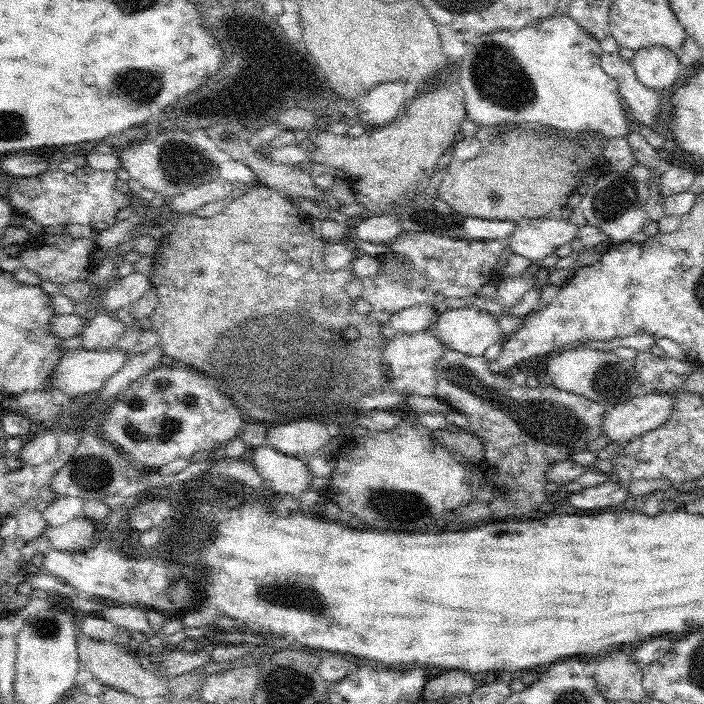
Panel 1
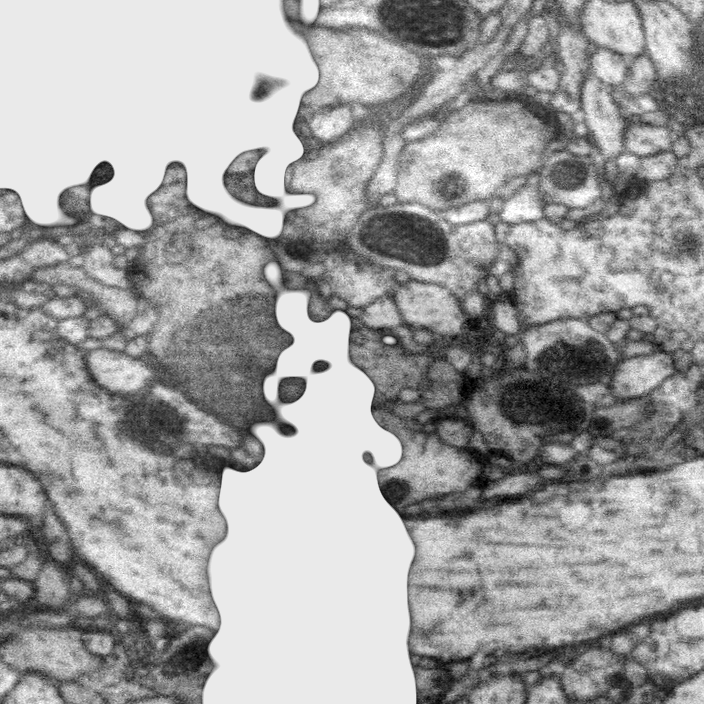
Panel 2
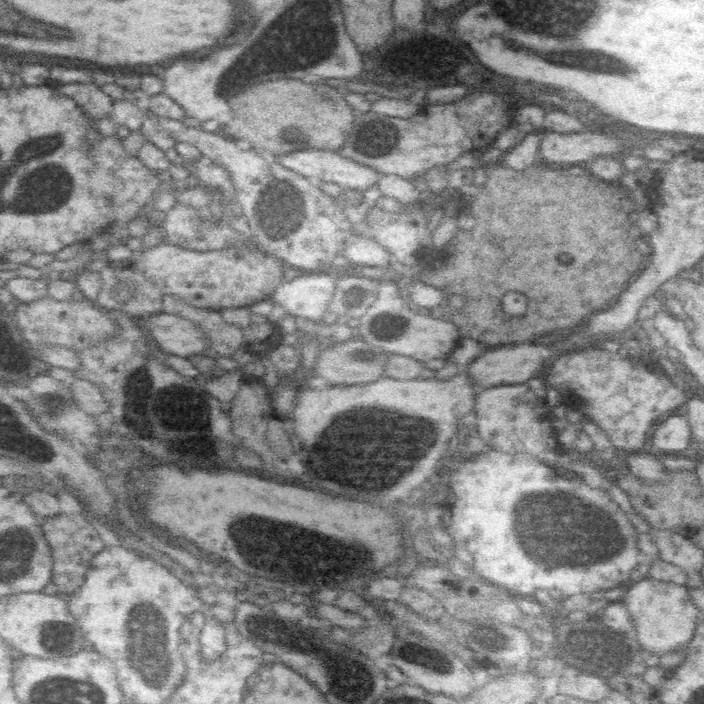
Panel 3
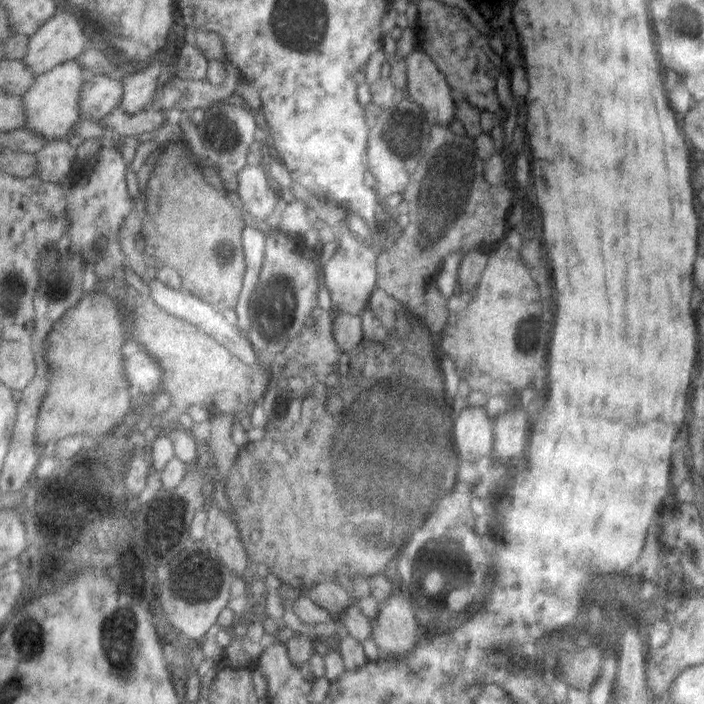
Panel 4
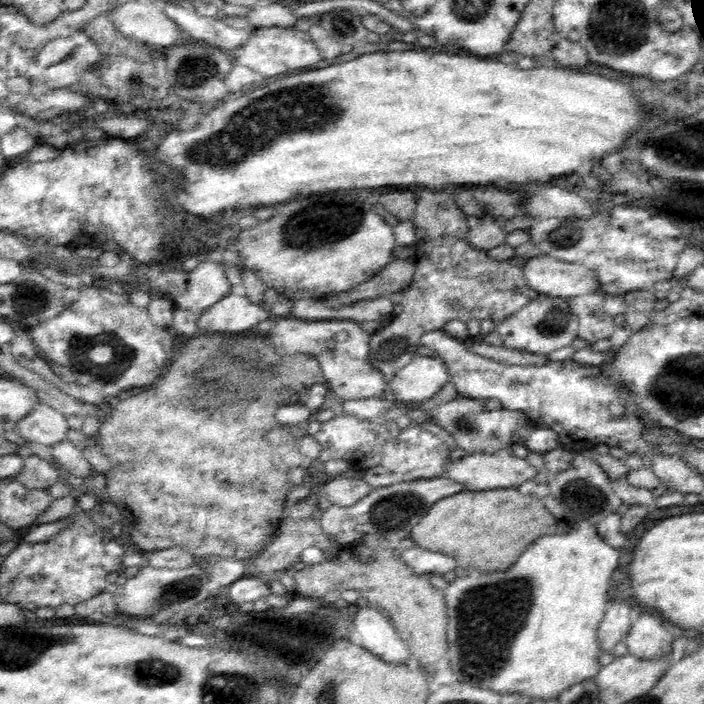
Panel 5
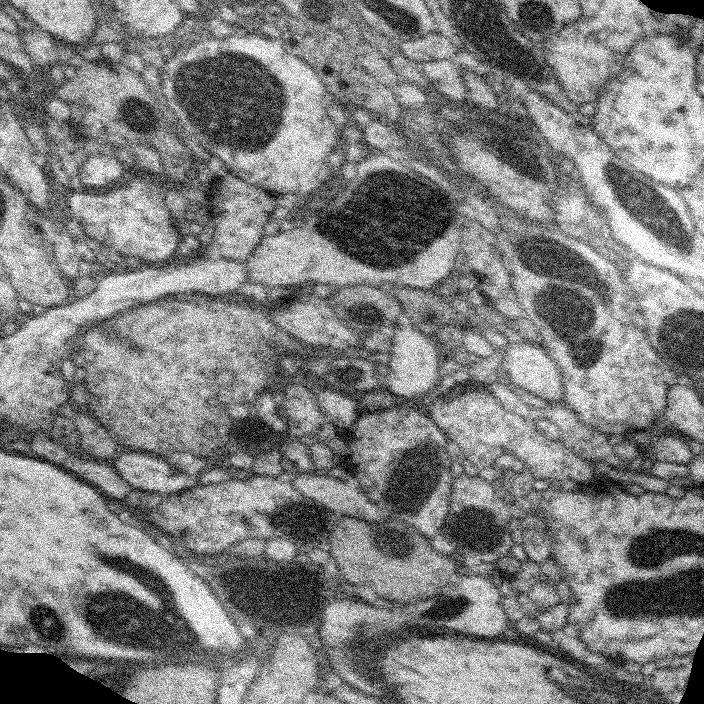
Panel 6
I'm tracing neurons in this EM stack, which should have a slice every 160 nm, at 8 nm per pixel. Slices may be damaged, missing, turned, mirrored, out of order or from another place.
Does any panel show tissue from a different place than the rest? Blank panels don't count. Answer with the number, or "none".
none

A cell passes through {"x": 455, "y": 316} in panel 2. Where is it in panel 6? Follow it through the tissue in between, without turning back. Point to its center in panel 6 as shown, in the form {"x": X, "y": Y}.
{"x": 413, "y": 368}

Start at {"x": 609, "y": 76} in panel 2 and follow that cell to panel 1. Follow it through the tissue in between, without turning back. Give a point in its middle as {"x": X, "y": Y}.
{"x": 655, "y": 69}

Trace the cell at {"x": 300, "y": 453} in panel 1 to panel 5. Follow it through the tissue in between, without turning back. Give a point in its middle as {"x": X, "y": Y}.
{"x": 233, "y": 312}

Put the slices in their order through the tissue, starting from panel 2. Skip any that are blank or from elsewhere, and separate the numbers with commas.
2, 4, 1, 5, 3, 6

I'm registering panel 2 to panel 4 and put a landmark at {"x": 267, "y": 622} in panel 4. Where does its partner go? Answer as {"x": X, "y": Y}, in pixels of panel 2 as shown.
{"x": 83, "y": 248}

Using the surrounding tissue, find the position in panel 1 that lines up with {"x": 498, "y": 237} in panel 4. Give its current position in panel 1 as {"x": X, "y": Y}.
{"x": 506, "y": 476}

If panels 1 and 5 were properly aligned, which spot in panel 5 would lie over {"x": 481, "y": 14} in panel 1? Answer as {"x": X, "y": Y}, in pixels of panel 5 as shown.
{"x": 481, "y": 697}

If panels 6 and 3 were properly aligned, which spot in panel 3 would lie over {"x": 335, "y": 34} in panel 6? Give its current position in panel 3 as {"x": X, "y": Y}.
{"x": 470, "y": 618}

